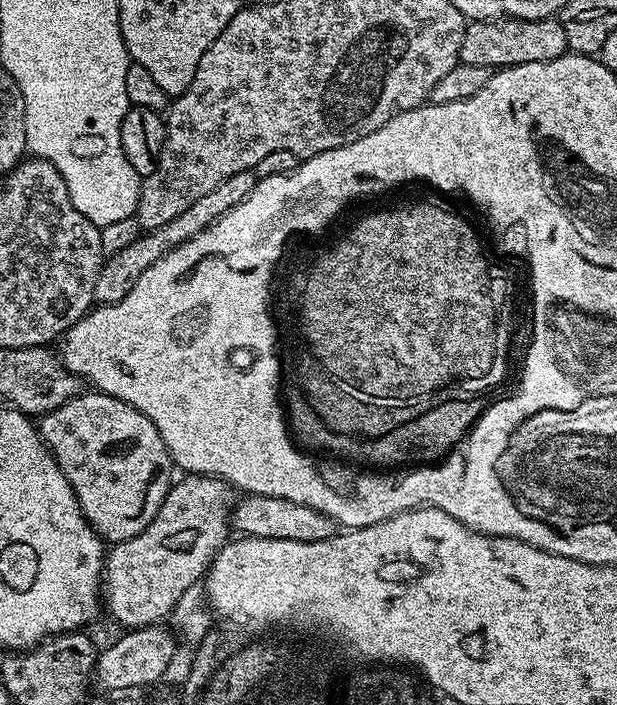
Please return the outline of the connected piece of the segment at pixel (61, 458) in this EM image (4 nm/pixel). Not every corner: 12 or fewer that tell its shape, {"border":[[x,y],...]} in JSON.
{"border":[[84,390],[38,431],[109,545],[174,483],[158,426]]}

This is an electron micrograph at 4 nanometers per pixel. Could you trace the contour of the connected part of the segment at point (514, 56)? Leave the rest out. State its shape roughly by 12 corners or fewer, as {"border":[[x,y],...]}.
{"border":[[559,19],[465,27],[460,63],[499,70],[568,51]]}

